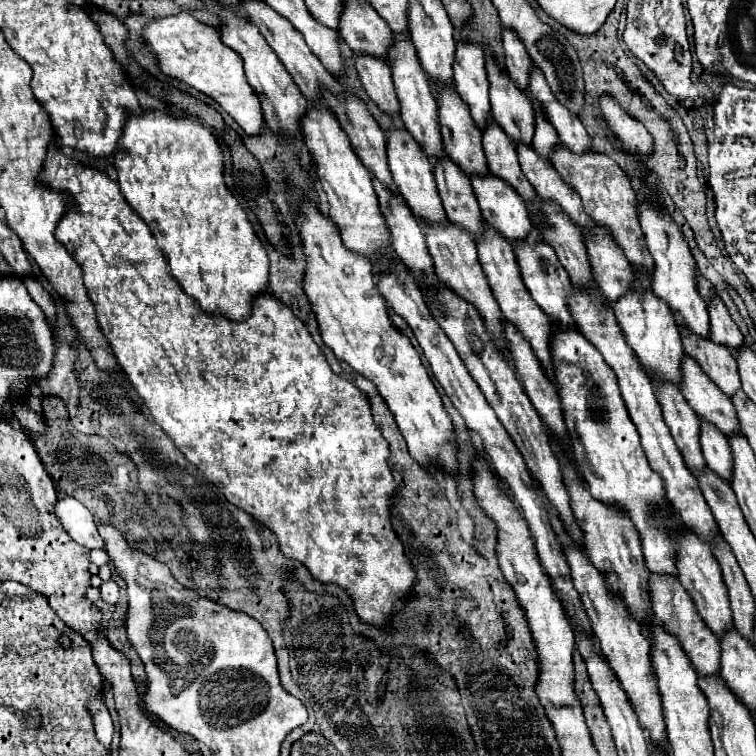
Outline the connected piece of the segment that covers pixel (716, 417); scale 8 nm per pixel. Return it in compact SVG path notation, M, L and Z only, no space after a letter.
M684 356L680 368L682 368L680 390L682 390L684 398L688 400L688 404L692 406L692 410L700 418L718 426L724 434L740 430L734 404L706 376L706 372L702 372L702 368L698 368L698 362L690 356Z

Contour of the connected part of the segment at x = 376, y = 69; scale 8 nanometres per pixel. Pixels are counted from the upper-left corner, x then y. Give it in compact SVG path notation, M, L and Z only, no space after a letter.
M356 56L356 70L360 80L368 92L368 96L384 110L384 112L398 112L400 104L392 84L392 72L388 64L382 60L374 60L374 56Z

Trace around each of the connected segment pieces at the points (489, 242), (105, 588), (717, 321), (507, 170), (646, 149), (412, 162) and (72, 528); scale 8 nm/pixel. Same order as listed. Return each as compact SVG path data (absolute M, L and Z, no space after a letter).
M486 224L484 232L478 236L476 240L478 246L478 262L484 268L484 274L488 278L490 290L504 314L504 318L512 324L516 324L516 328L522 332L522 336L532 344L534 352L538 354L538 360L542 362L546 374L550 380L554 380L554 372L552 372L552 358L550 358L550 334L552 334L552 324L550 318L542 312L542 308L538 308L538 304L534 304L530 292L526 292L526 286L520 278L520 270L516 264L516 256L514 256L514 248L512 244L506 244L506 240L502 240L502 236L498 236L498 232L494 232L494 228L490 228Z
M108 580L100 586L100 592L102 592L102 598L108 602L108 604L116 604L118 602L118 596L120 596L120 588L114 580Z
M718 296L710 300L708 314L710 314L710 340L714 340L716 344L726 344L730 348L738 348L744 344L742 332L738 330L738 326L728 314L728 308Z
M490 118L490 124L486 124L486 132L482 132L482 146L490 172L504 178L526 202L538 202L534 188L530 188L526 176L522 176L516 156L516 144L506 136L506 132L502 132L494 118Z
M602 96L602 102L600 102L600 110L610 126L610 130L618 136L618 140L628 148L628 150L634 150L634 154L638 158L644 158L646 154L652 152L652 138L648 134L648 130L636 122L634 118L630 118L626 114L626 110L610 100L608 96Z
M390 130L388 138L386 138L386 154L388 154L388 168L392 172L396 190L400 192L400 196L406 200L406 204L410 206L410 210L414 212L414 216L420 220L426 220L430 224L444 224L446 214L442 208L442 200L438 196L436 190L436 180L432 174L432 162L426 158L426 154L422 152L422 148L418 148L416 140L412 140L410 132L406 130Z
M70 496L60 498L56 504L56 516L60 518L60 522L66 528L66 532L70 534L70 538L74 538L78 544L82 544L88 550L104 548L92 514L78 500L74 500Z

